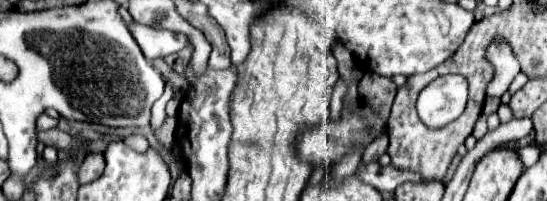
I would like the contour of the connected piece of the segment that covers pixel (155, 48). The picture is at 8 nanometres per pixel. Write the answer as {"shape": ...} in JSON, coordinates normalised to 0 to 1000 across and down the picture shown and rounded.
{"shape":[[[249,104],[241,124],[234,124],[234,144],[245,174],[249,214],[256,224],[256,244],[271,303],[303,284],[311,264],[325,264],[329,244],[336,244],[344,224],[344,184],[333,164],[314,164],[303,144],[256,124]]]}

